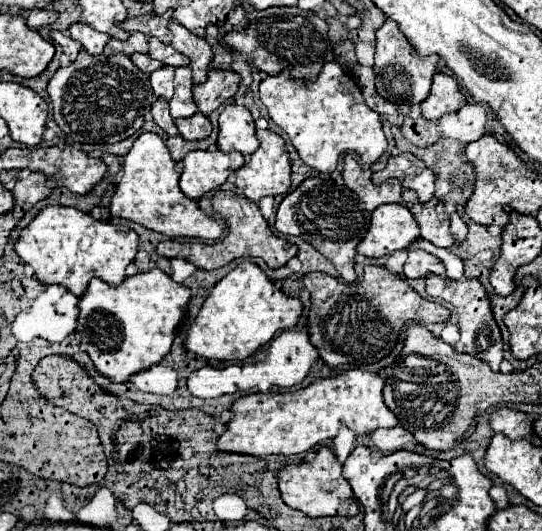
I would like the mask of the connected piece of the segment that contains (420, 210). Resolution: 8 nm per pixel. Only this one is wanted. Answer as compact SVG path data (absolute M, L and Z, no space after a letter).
M403 189L403 203L413 213L423 239L431 241L437 247L453 245L453 237L449 235L449 213L445 209L445 203L441 203L435 197L429 203L419 203L417 195L409 189Z

